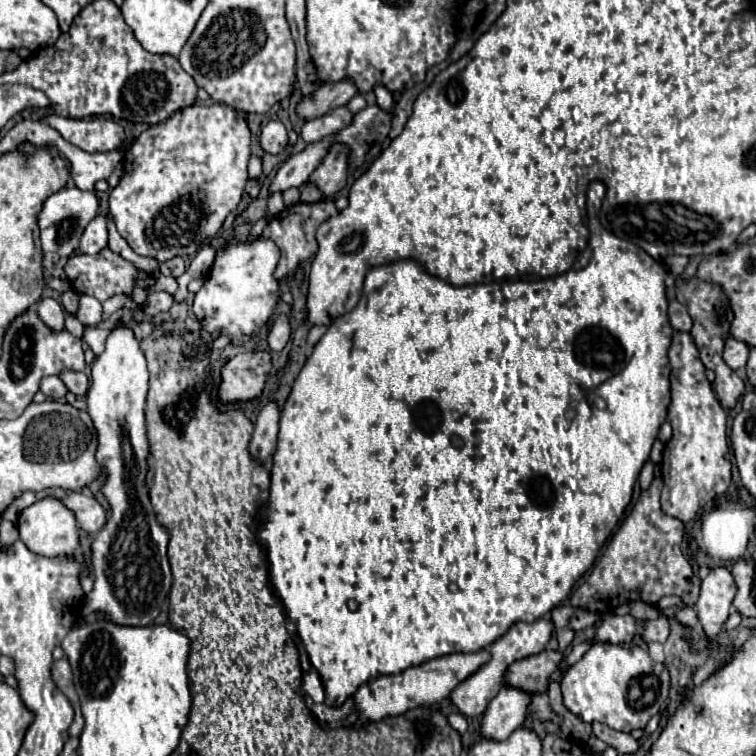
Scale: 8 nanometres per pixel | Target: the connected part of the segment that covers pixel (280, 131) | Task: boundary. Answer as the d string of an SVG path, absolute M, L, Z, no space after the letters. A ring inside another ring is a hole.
M269 121L259 135L259 143L263 147L265 153L281 153L283 149L287 149L287 131L283 127L281 121Z

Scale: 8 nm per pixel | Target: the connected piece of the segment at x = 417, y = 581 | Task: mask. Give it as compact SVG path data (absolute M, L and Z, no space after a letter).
M593 181L587 191L587 221L589 221L589 243L587 247L579 253L577 261L573 267L561 275L539 279L539 281L507 281L507 283L479 283L479 285L465 285L465 287L453 287L433 275L429 275L417 261L397 261L389 265L375 267L367 273L365 277L365 287L363 287L363 299L359 305L351 311L341 315L321 337L321 341L315 345L311 357L307 359L305 367L301 369L299 377L293 383L291 395L280 412L279 421L279 441L277 441L277 451L273 455L273 471L271 471L271 489L269 489L269 503L261 511L261 525L257 531L257 539L267 547L269 563L271 563L271 581L277 589L277 595L281 597L287 615L293 619L297 633L309 653L311 665L319 671L325 695L327 695L327 705L331 707L341 707L347 697L351 697L359 685L365 685L379 675L393 675L401 673L407 667L421 665L429 659L443 657L449 653L469 653L469 651L479 651L489 647L495 639L499 639L513 623L517 621L535 621L549 613L553 607L557 607L573 589L573 585L579 581L579 577L593 565L601 545L607 541L611 531L615 529L619 517L623 517L625 507L631 501L633 495L633 485L639 477L639 471L643 463L649 459L649 451L653 441L657 439L659 427L667 417L667 405L671 401L669 395L669 345L671 345L671 335L673 329L667 319L667 297L665 297L665 267L655 261L649 253L645 253L641 247L633 245L631 241L625 241L613 233L609 233L601 223L599 223L599 209L601 209L601 199L605 195L605 185L601 181Z

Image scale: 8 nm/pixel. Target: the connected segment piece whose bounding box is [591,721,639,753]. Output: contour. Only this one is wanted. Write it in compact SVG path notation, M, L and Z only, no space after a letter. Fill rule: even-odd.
M593 721L593 735L599 737L601 741L605 741L607 745L615 747L619 753L635 753L639 749L639 743L629 735L629 733L621 733L621 731L615 731L599 721Z

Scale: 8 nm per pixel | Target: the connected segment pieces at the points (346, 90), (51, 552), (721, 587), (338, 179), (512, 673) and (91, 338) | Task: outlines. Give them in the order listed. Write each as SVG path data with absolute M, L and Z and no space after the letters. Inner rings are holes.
M339 81L339 83L323 83L311 97L299 99L295 111L303 121L309 121L311 117L323 117L323 113L329 113L335 107L347 105L349 99L357 93L357 87L351 81Z
M43 497L23 509L17 519L19 527L19 537L21 541L35 553L45 555L45 557L55 557L55 555L71 555L77 545L79 545L79 535L77 535L77 519L71 509L63 505L61 499L55 497Z
M715 567L701 583L701 593L695 603L697 617L703 625L703 631L709 639L713 639L723 623L729 617L729 607L735 597L735 581L727 567Z
M335 143L323 157L319 167L313 171L309 181L315 183L325 193L325 197L335 195L347 183L347 161L349 161L347 145Z
M543 649L537 655L515 661L507 671L507 685L529 693L545 693L549 677L559 663L561 663L559 651Z
M89 327L89 329L85 331L85 339L87 339L89 347L95 351L95 355L103 353L107 335L109 335L109 331L107 331L107 329L103 329L103 333L101 333L101 331L99 331L99 327Z

